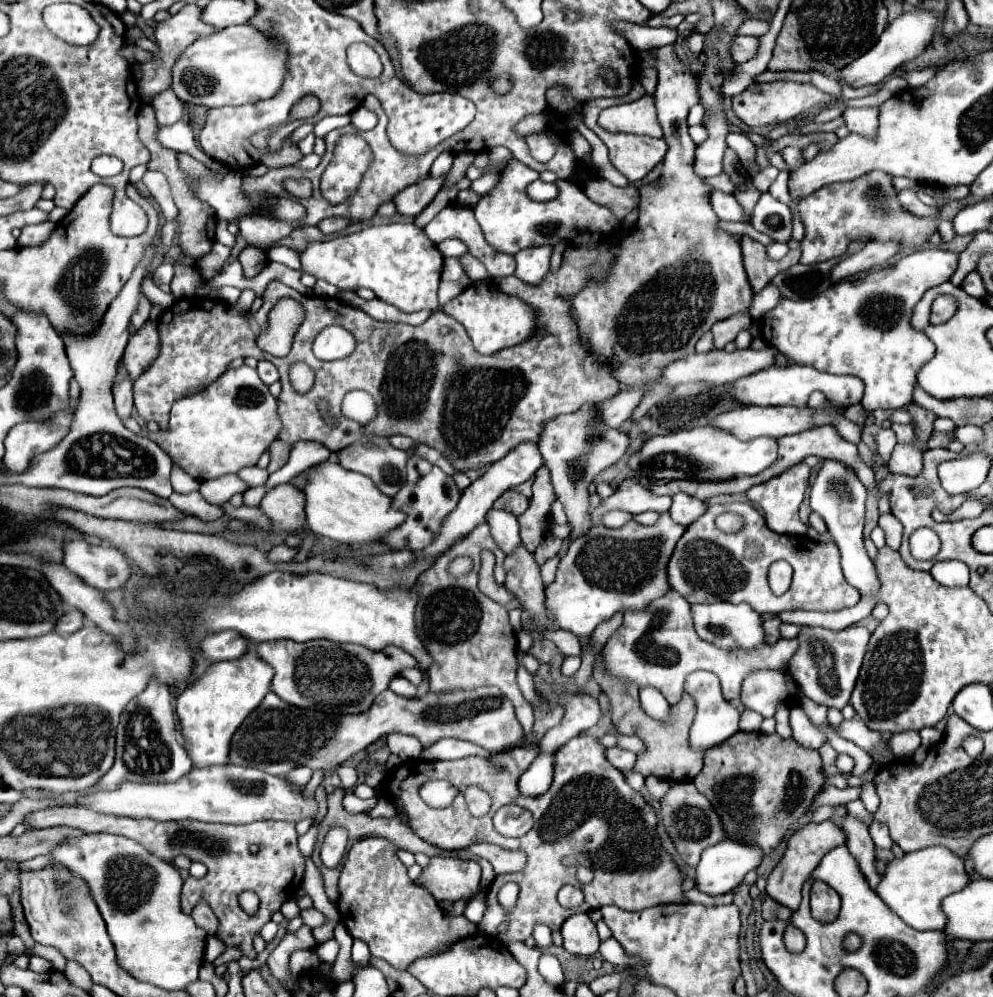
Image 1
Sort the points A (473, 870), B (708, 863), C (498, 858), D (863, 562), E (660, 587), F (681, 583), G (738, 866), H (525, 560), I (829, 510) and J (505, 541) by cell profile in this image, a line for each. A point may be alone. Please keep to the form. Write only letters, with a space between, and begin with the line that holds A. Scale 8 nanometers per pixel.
A
B G
C
D I
E
F
H
J

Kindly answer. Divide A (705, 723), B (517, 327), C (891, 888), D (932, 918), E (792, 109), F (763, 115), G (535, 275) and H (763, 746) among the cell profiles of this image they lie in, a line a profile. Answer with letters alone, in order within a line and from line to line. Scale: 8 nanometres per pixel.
A
B
C D
E F
G
H

